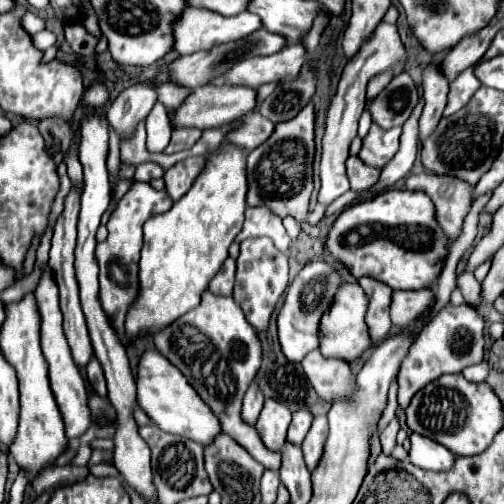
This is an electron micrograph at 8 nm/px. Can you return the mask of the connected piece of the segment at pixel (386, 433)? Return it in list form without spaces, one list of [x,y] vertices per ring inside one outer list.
[[[393,419],[385,429],[383,429],[383,433],[381,433],[381,445],[383,445],[383,453],[387,453],[387,455],[391,455],[391,451],[395,449],[395,445],[397,445],[397,441],[395,441],[395,437],[397,437],[397,431],[399,431],[399,423],[397,423],[397,419]]]

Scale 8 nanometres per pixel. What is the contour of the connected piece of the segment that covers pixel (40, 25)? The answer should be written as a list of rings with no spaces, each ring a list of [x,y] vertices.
[[[30,10],[23,16],[22,25],[30,35],[34,35],[46,29],[45,20],[38,15],[31,13]]]

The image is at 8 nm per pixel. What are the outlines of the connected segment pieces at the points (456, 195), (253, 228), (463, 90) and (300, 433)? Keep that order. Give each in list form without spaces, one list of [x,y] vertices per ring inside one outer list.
[[[409,175],[405,181],[407,189],[421,189],[435,201],[435,215],[443,231],[453,243],[463,227],[463,219],[471,207],[471,185],[441,175]]]
[[[247,207],[245,211],[245,225],[241,233],[235,237],[237,243],[253,237],[271,237],[275,247],[279,251],[287,251],[291,245],[291,239],[281,223],[281,217],[277,217],[267,207]]]
[[[469,67],[463,73],[459,73],[459,77],[455,77],[455,81],[451,83],[451,91],[449,91],[449,99],[447,99],[447,107],[445,107],[443,115],[449,117],[449,115],[457,113],[457,109],[467,105],[467,101],[473,97],[473,93],[479,87],[481,87],[481,83],[473,75],[473,67]]]
[[[299,409],[299,411],[295,411],[295,413],[293,413],[291,427],[289,427],[287,441],[293,443],[293,445],[301,445],[303,439],[305,439],[305,435],[309,433],[311,421],[313,421],[313,415],[309,413],[309,409]]]

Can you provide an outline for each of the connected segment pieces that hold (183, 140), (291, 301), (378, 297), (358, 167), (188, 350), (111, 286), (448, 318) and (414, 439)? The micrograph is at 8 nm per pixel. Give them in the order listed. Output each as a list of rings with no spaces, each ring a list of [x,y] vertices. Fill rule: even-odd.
[[[193,127],[175,129],[171,133],[171,143],[167,145],[167,149],[163,153],[177,153],[177,151],[183,151],[183,149],[191,149],[199,137],[201,137],[199,129],[193,129]]]
[[[315,259],[307,263],[295,277],[295,281],[287,287],[285,293],[285,303],[279,311],[277,317],[277,327],[279,327],[279,343],[289,361],[301,361],[309,351],[319,347],[319,321],[323,313],[331,307],[331,301],[335,299],[335,293],[339,291],[339,285],[343,285],[343,277],[339,269],[325,261],[325,259]]]
[[[361,277],[359,285],[365,289],[365,293],[369,297],[369,309],[367,309],[365,321],[371,331],[371,341],[373,341],[373,345],[377,345],[391,331],[389,307],[391,307],[393,289],[371,277]]]
[[[349,157],[347,159],[347,177],[351,181],[351,191],[367,191],[371,185],[375,185],[379,181],[379,169],[365,165],[363,161],[359,161],[359,157]]]
[[[205,291],[199,307],[185,313],[163,331],[155,333],[153,341],[157,351],[181,369],[201,399],[217,413],[223,425],[223,433],[243,445],[251,457],[255,457],[255,461],[263,463],[267,469],[279,469],[281,453],[271,453],[263,441],[259,441],[257,429],[247,425],[241,417],[241,399],[261,367],[261,343],[253,327],[243,319],[243,311],[233,301],[233,297]]]
[[[135,183],[131,187],[131,191],[119,201],[117,209],[111,213],[111,219],[107,223],[109,229],[109,237],[97,245],[97,263],[99,263],[99,301],[105,309],[105,313],[111,317],[111,325],[117,329],[121,341],[127,345],[125,335],[123,335],[123,321],[125,321],[125,313],[129,309],[129,305],[135,301],[137,297],[137,263],[139,263],[139,251],[143,247],[143,223],[153,217],[159,215],[163,211],[169,211],[173,207],[171,197],[167,195],[167,191],[155,191],[149,183]]]
[[[469,305],[443,307],[433,317],[433,321],[427,327],[423,327],[421,335],[415,339],[407,357],[403,359],[403,365],[399,371],[399,395],[397,395],[399,407],[405,409],[411,397],[433,379],[439,379],[439,375],[459,373],[467,365],[481,363],[483,347],[485,347],[483,335],[485,335],[485,323],[475,309],[471,309]]]
[[[413,433],[411,435],[411,451],[409,459],[413,465],[425,469],[425,471],[447,471],[455,463],[457,455],[445,449],[443,445]]]

